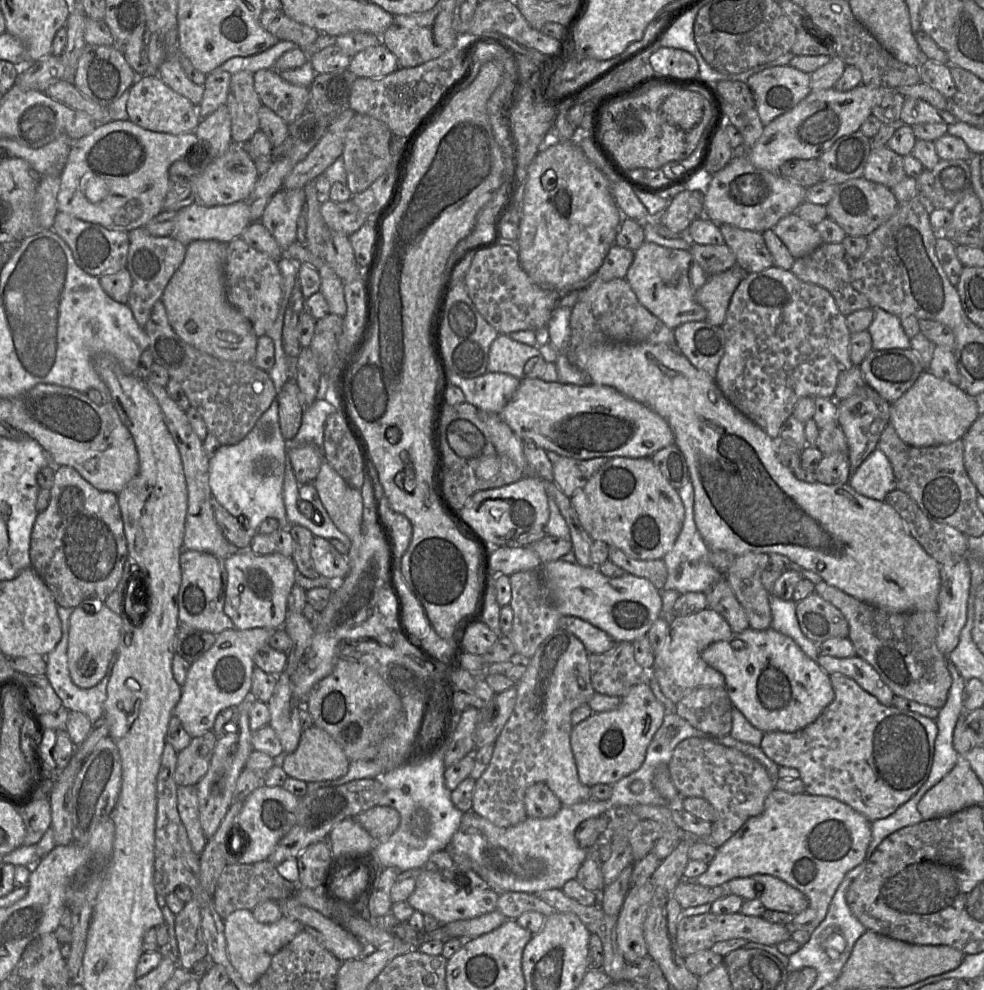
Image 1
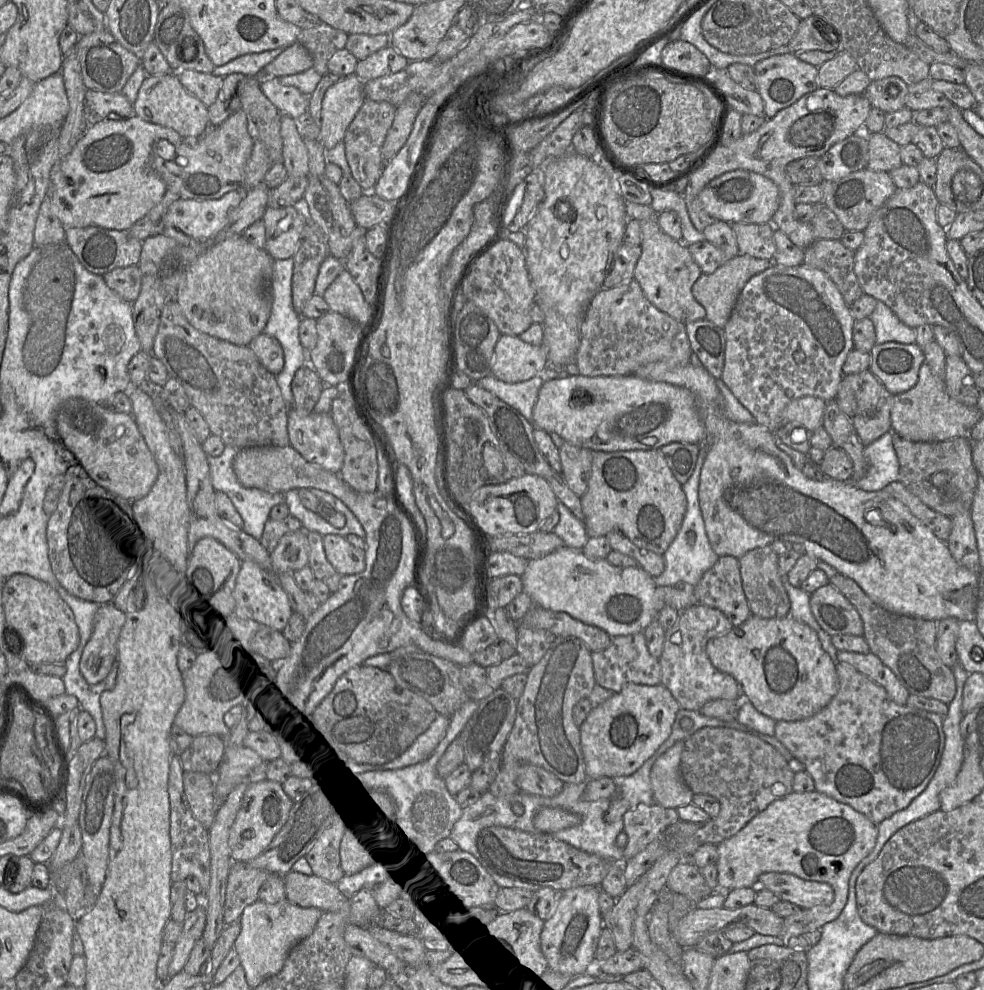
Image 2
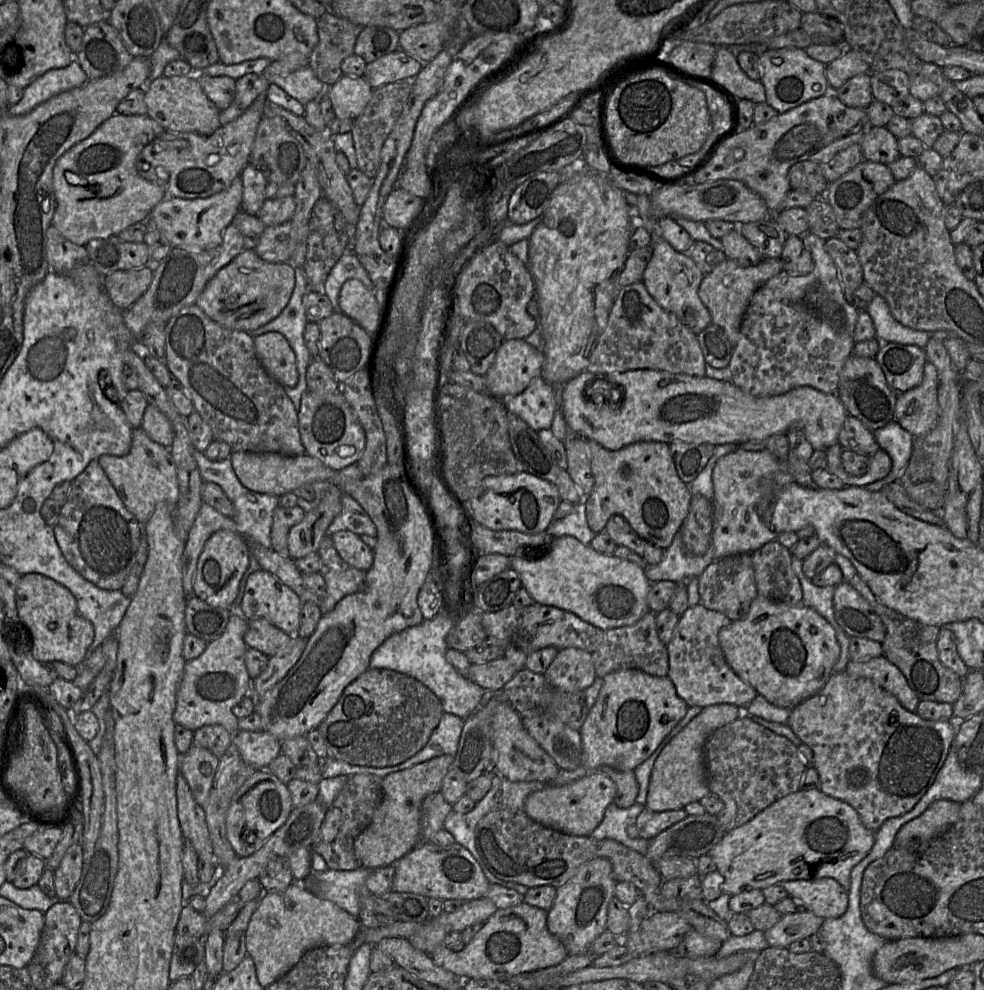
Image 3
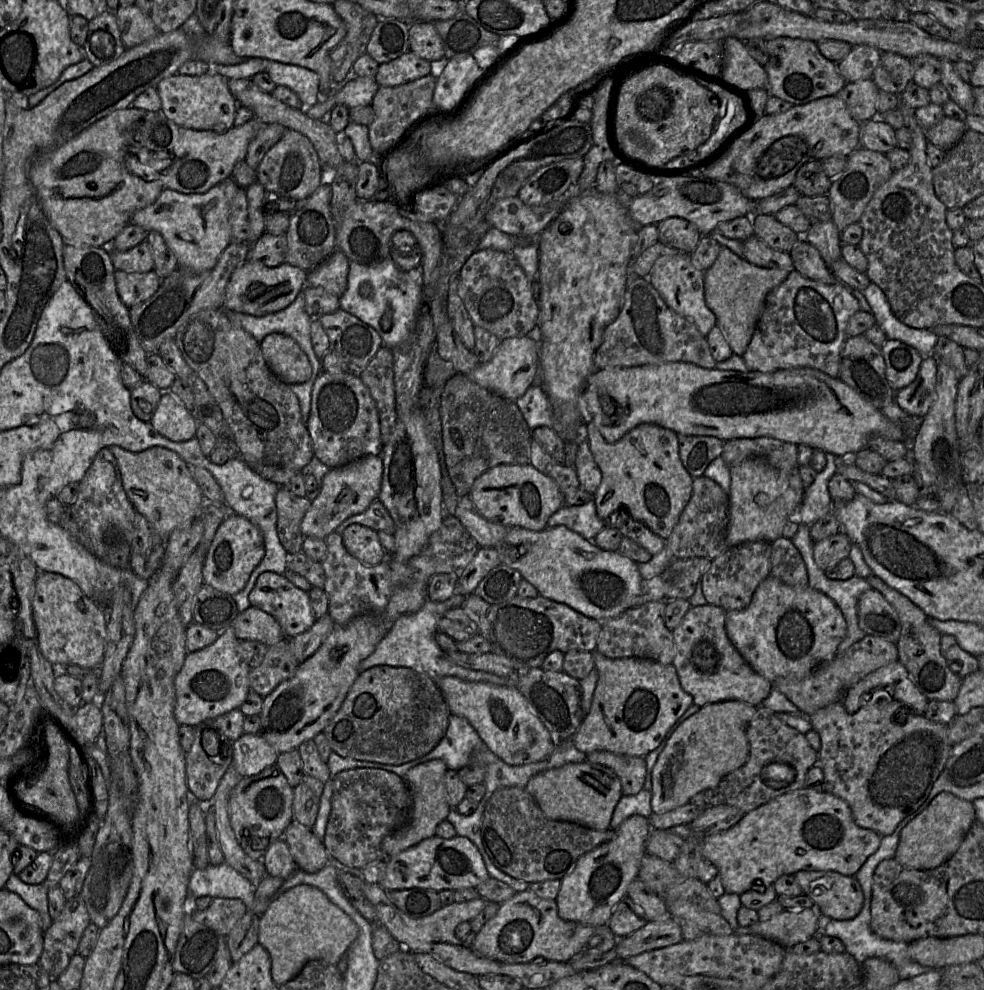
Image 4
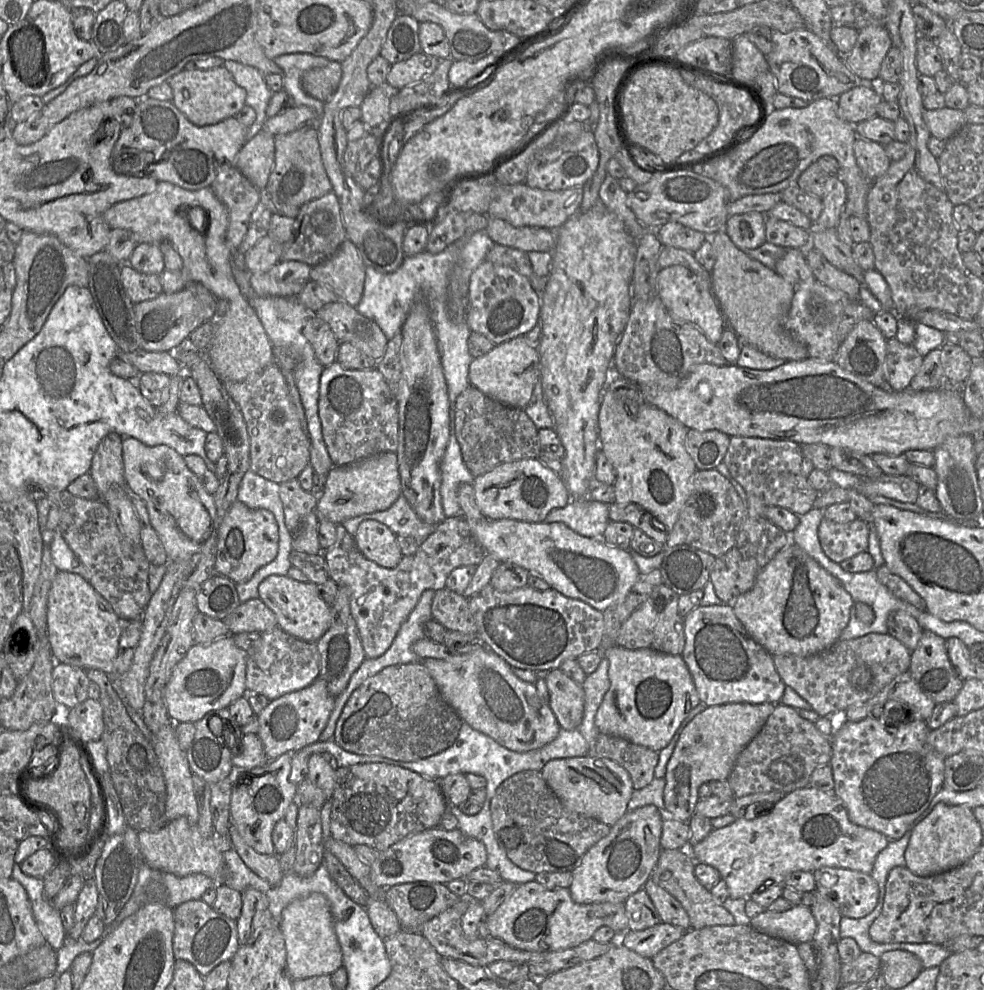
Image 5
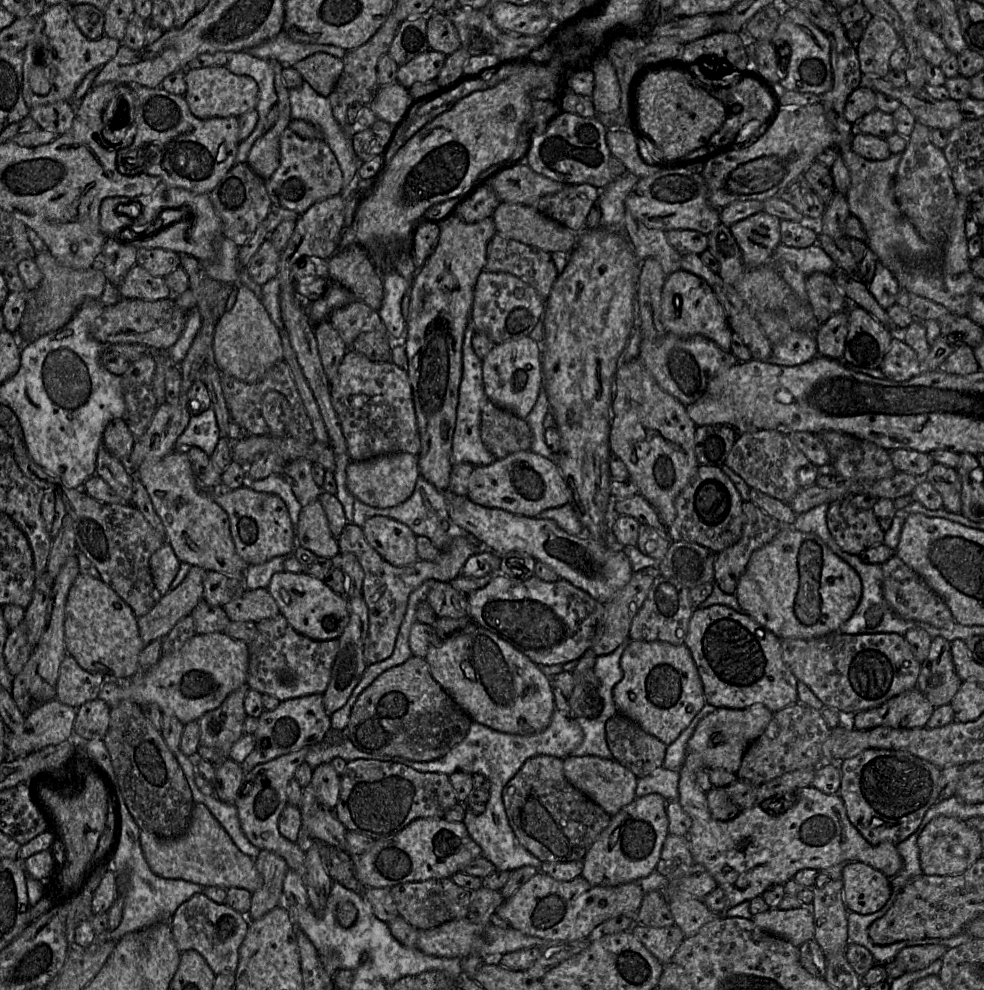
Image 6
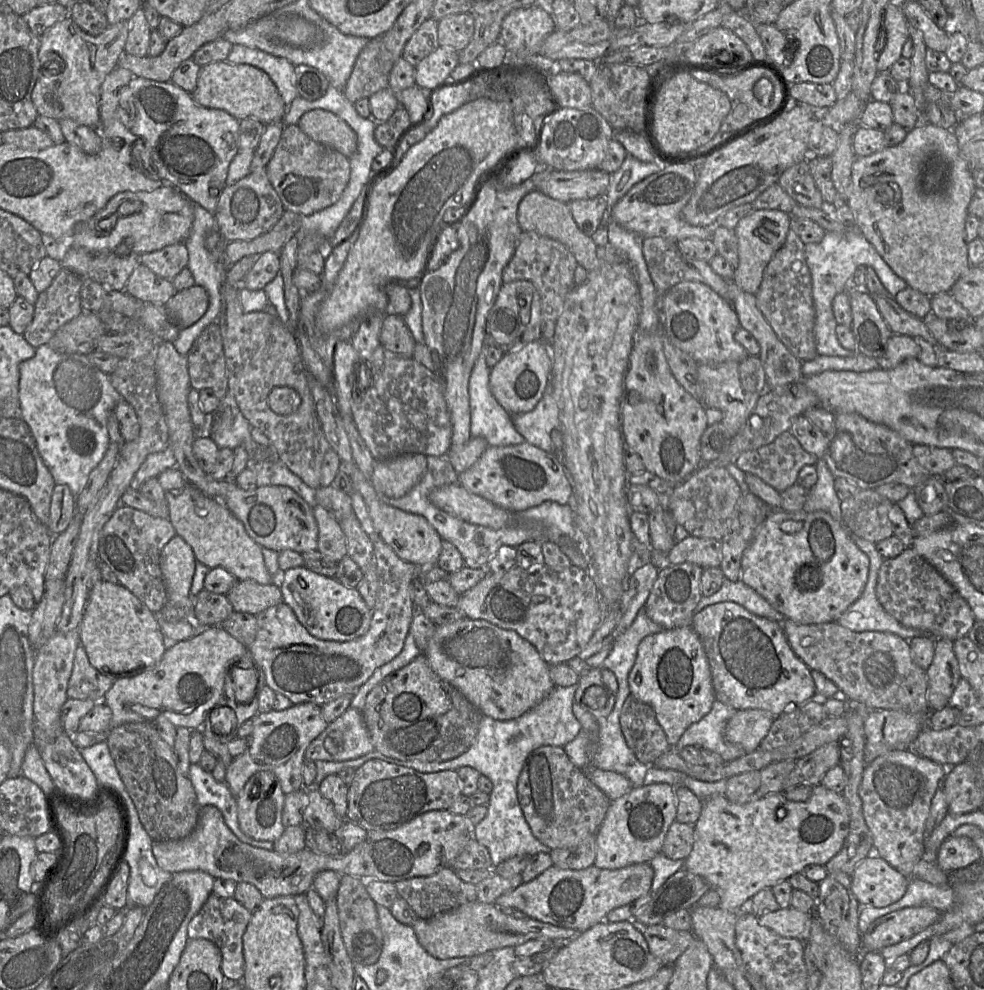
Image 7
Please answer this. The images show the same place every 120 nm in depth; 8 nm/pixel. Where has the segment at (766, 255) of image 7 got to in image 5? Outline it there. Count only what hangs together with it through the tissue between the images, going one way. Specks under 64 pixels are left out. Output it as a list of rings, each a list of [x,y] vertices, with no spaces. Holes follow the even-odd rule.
[[[749,212],[727,218],[723,230],[742,251],[755,249],[766,242],[766,214]]]

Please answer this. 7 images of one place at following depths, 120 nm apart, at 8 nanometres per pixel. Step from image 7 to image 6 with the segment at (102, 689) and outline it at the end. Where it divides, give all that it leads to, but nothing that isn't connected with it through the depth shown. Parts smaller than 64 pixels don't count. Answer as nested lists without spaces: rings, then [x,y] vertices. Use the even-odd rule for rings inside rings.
[[[66,655],[59,669],[56,699],[64,705],[79,708],[86,702],[98,699],[104,682],[101,675],[84,670],[72,656]]]

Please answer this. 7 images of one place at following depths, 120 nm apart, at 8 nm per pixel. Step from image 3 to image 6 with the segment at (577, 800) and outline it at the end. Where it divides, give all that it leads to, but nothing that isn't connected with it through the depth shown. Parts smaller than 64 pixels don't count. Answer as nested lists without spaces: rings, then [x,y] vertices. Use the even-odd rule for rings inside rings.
[[[568,756],[563,759],[563,772],[573,787],[599,805],[611,817],[636,798],[636,776],[613,759],[607,760],[597,756]]]

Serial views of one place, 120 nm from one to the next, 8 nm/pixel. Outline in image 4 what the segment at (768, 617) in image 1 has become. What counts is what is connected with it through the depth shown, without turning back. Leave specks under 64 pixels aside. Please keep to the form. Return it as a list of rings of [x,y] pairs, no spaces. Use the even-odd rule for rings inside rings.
[[[781,536],[771,542],[769,576],[777,578],[791,587],[808,586],[805,562],[790,539]]]

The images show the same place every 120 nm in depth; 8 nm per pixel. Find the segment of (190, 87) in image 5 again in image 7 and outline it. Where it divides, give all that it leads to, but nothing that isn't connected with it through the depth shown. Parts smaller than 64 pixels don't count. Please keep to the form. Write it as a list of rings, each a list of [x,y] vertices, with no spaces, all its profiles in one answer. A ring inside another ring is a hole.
[[[227,60],[202,66],[191,96],[203,107],[224,110],[239,121],[254,118],[264,125],[282,121],[287,110],[276,86],[264,71],[248,64],[231,64]]]

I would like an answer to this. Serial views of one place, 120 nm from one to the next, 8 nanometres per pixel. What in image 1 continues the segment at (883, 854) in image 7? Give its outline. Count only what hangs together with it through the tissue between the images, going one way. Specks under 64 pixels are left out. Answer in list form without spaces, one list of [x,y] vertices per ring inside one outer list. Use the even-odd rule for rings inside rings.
[[[841,673],[831,674],[830,679],[834,698],[815,721],[792,733],[767,732],[759,747],[777,765],[797,769],[807,794],[841,801],[870,822],[886,818],[927,780],[938,733],[936,722],[916,712],[884,706]]]

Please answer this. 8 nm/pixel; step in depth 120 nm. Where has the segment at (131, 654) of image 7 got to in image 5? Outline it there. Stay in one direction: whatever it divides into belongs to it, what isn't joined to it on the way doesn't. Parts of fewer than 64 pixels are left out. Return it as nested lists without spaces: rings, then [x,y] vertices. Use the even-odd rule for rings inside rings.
[[[59,571],[47,602],[47,638],[56,662],[81,669],[116,673],[115,663],[124,623],[112,606],[82,576]]]

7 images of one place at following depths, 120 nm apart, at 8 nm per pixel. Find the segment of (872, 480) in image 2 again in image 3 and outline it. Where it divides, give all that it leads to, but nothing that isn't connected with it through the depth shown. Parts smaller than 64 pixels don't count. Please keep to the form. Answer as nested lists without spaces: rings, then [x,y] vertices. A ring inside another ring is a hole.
[[[895,420],[874,432],[880,449],[885,451],[892,461],[889,474],[874,483],[864,486],[867,491],[878,492],[885,486],[899,481],[906,470],[911,457],[915,438]]]

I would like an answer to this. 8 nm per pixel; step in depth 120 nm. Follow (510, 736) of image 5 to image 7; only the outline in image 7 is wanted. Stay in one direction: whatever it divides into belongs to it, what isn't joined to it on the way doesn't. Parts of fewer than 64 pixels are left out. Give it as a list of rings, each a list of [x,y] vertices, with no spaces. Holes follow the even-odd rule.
[[[464,617],[438,625],[422,652],[433,671],[455,687],[484,716],[506,721],[520,717],[553,690],[550,665],[537,649],[513,630]]]

